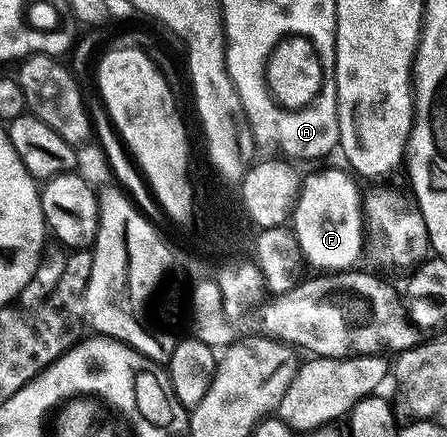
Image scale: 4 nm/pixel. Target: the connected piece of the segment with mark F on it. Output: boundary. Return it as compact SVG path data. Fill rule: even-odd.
M349 169L318 170L301 179L298 198L294 201L292 229L301 257L308 267L315 266L318 272L347 271L359 265L358 257L362 254L362 222L364 226L364 194L358 191L359 183Z

